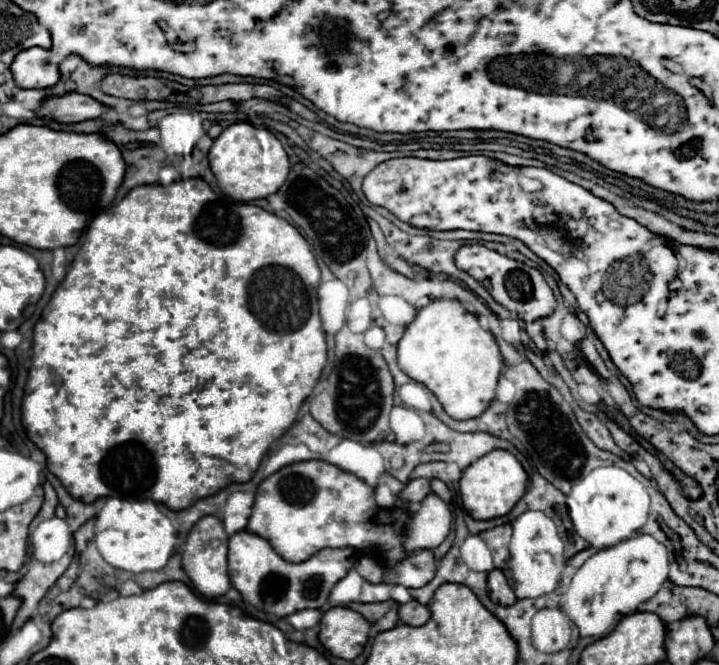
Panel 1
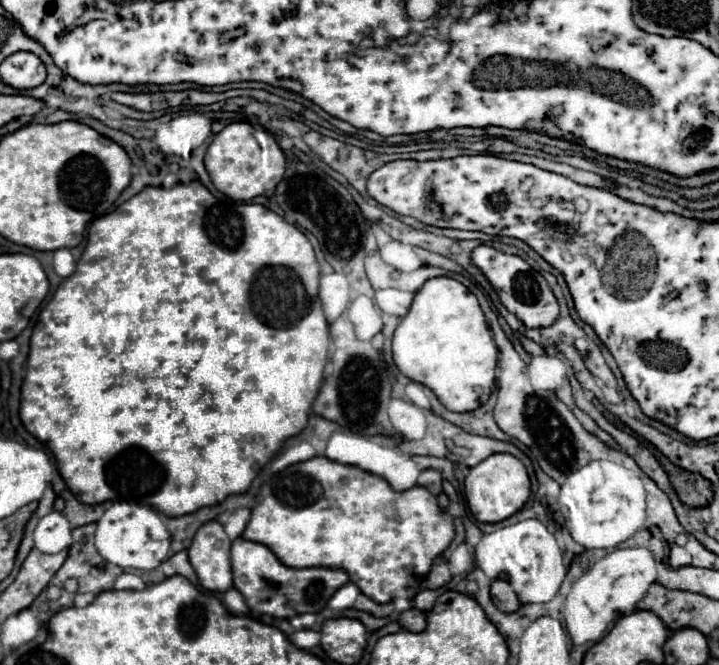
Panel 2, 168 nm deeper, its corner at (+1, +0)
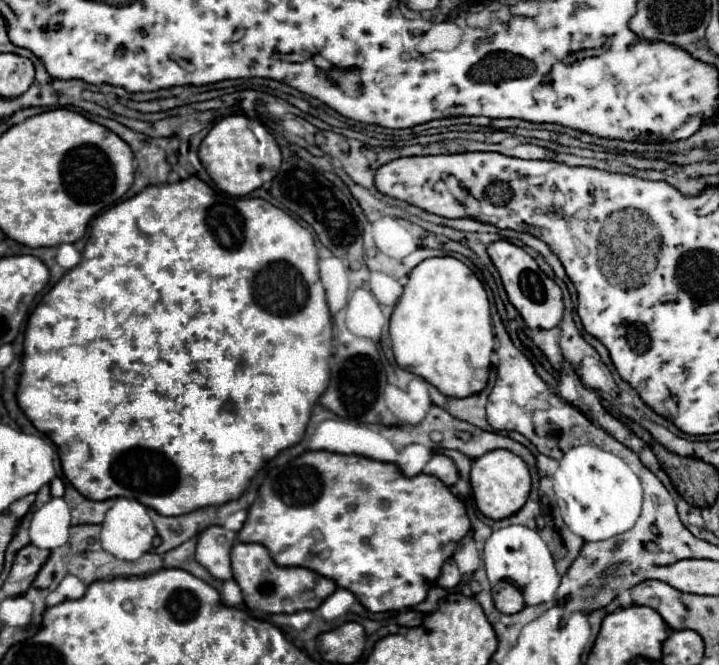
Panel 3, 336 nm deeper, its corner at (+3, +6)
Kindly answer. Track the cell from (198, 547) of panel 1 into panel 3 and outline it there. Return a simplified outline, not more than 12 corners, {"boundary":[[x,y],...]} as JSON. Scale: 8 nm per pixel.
{"boundary":[[212,525],[198,535],[196,561],[220,581],[232,579],[236,533]]}

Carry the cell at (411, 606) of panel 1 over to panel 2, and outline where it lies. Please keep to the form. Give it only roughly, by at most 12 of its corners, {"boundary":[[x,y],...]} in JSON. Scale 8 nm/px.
{"boundary":[[410,607],[400,625],[414,633],[424,631],[426,615]]}

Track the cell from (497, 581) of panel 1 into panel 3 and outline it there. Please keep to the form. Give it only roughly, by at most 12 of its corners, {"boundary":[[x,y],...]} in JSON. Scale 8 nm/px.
{"boundary":[[510,581],[492,587],[496,609],[506,615],[524,609],[522,593]]}

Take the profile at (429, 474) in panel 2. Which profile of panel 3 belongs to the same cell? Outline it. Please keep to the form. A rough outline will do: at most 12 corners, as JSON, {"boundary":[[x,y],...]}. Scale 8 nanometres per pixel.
{"boundary":[[432,455],[424,473],[444,485],[458,481],[458,469],[446,455]]}

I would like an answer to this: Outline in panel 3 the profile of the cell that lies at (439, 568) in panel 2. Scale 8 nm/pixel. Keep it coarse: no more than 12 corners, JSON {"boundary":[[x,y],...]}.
{"boundary":[[454,561],[442,565],[442,573],[436,579],[438,587],[452,589],[460,583]]}

